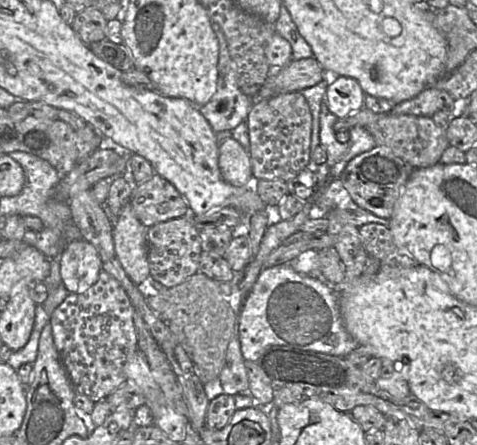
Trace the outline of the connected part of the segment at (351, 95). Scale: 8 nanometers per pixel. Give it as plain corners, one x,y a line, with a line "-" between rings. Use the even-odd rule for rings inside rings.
339,76
327,86
325,102
332,114
345,118
364,108
365,95
355,79

